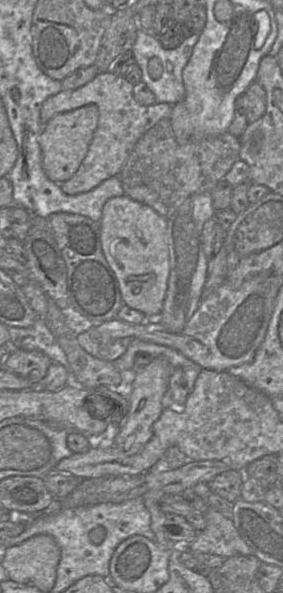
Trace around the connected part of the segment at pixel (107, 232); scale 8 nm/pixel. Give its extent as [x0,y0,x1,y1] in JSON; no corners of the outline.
[100,195,170,319]

